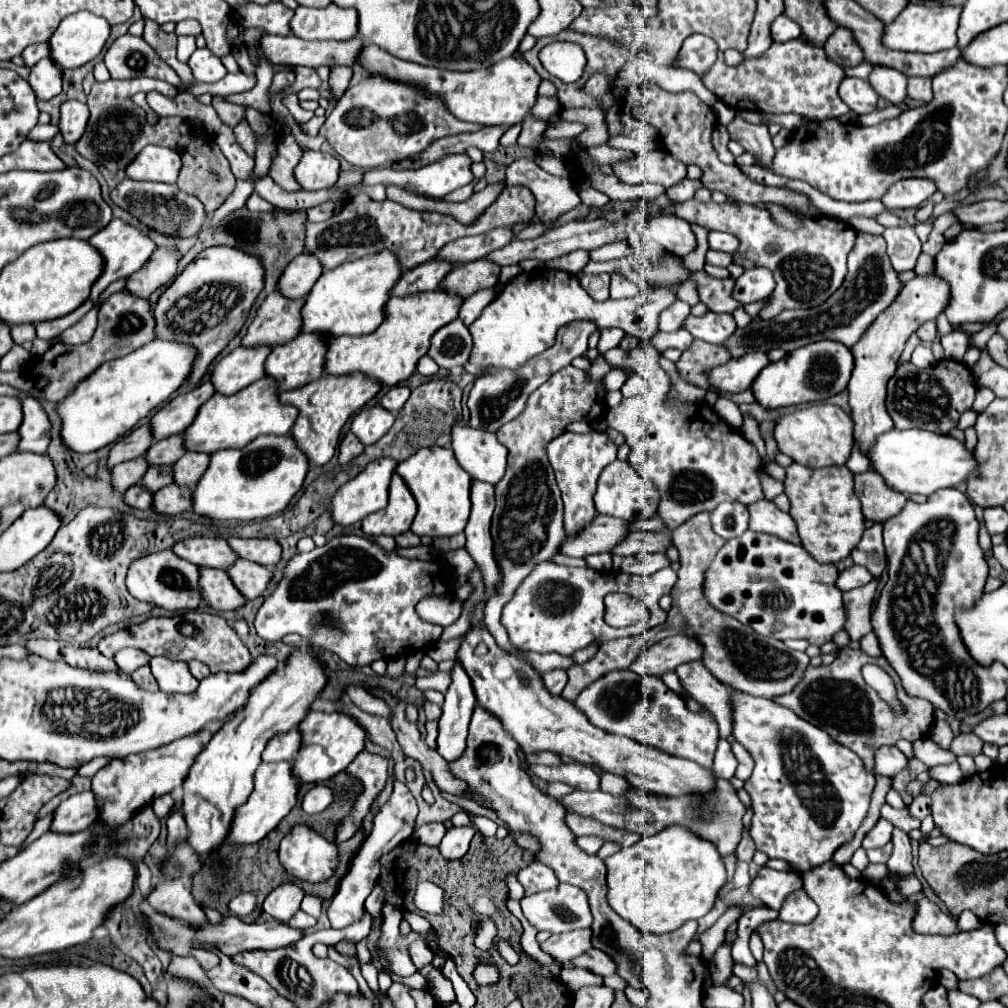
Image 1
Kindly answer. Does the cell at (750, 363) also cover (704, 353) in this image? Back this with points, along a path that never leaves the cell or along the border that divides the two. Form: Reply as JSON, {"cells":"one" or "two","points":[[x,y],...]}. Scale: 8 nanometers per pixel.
{"cells":"two","points":[[717,390],[708,381],[708,373],[713,368],[727,364],[732,358]]}

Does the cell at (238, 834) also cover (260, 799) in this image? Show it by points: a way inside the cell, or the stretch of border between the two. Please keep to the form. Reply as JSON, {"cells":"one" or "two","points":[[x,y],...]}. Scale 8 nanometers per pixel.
{"cells":"one","points":[[253,817]]}

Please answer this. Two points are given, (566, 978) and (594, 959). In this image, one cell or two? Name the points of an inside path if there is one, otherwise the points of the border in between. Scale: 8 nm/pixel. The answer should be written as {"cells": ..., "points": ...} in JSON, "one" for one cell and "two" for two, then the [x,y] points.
{"cells":"two","points":[[562,969],[587,969],[589,972],[594,972],[597,976],[602,976],[604,978]]}

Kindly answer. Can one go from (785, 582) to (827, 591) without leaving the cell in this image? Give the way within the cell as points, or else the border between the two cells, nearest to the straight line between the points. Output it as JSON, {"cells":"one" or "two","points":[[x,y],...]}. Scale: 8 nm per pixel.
{"cells":"one","points":[[806,585]]}

